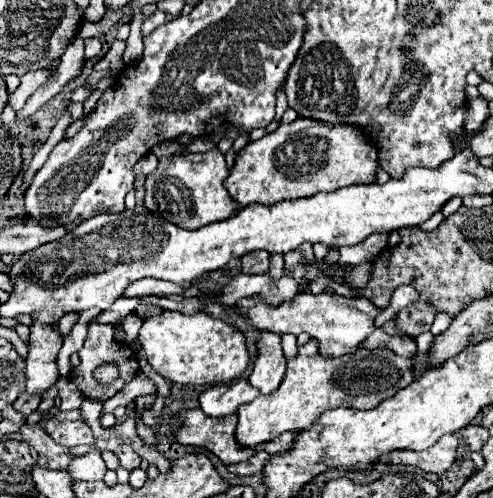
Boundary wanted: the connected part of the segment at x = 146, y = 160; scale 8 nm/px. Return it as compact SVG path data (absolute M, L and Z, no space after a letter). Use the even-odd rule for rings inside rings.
M146 154L136 166L134 166L134 174L146 174L146 172L152 172L154 168L158 166L158 158L154 154Z

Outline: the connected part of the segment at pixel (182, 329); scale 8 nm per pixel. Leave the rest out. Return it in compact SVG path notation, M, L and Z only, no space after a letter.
M168 310L158 316L150 316L140 328L140 344L154 372L168 382L178 384L214 386L230 382L240 378L250 362L244 334L222 320L214 320L206 312L182 314Z

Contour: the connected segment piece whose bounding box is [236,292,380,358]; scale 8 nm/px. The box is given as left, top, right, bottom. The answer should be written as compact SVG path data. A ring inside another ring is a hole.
M300 294L290 304L282 304L278 308L268 308L260 300L246 298L236 304L236 310L252 324L252 328L260 332L272 332L272 334L310 334L318 342L318 352L326 358L336 358L350 354L358 348L366 336L374 332L374 318L380 314L380 310L368 302L366 298L344 298L336 294Z

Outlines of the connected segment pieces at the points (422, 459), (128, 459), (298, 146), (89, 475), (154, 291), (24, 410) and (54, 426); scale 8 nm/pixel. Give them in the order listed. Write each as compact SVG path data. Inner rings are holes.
M454 434L442 436L434 446L420 452L411 450L392 451L381 456L384 463L403 464L420 468L430 474L444 474L456 460L458 438Z
M126 442L118 444L118 448L114 450L114 454L118 456L120 466L124 466L128 472L132 472L134 468L138 468L140 462L142 462L142 458L140 458L140 456L134 452L134 448L132 448L130 444L126 444Z
M296 118L292 124L280 124L274 132L266 134L260 140L248 142L236 156L234 166L228 172L228 178L224 180L226 190L230 196L242 204L276 204L282 200L296 200L296 198L306 198L314 196L318 192L334 192L344 186L352 184L370 184L374 182L374 174L378 168L378 146L376 142L368 140L362 130L354 126L332 126L326 122L310 120L310 118Z
M90 450L86 456L76 458L76 464L68 468L68 474L76 480L100 480L106 474L100 452Z
M142 278L134 284L130 284L124 292L124 296L172 296L172 294L182 294L186 288L178 284L170 284L166 280L156 280L156 278Z
M22 392L20 398L14 402L14 408L22 414L22 416L28 416L32 414L40 404L40 396L30 396L28 392Z
M70 410L70 412L58 412L56 416L48 416L44 424L40 424L50 438L56 444L62 446L80 446L80 444L92 444L92 432L88 424L84 422L80 410Z

